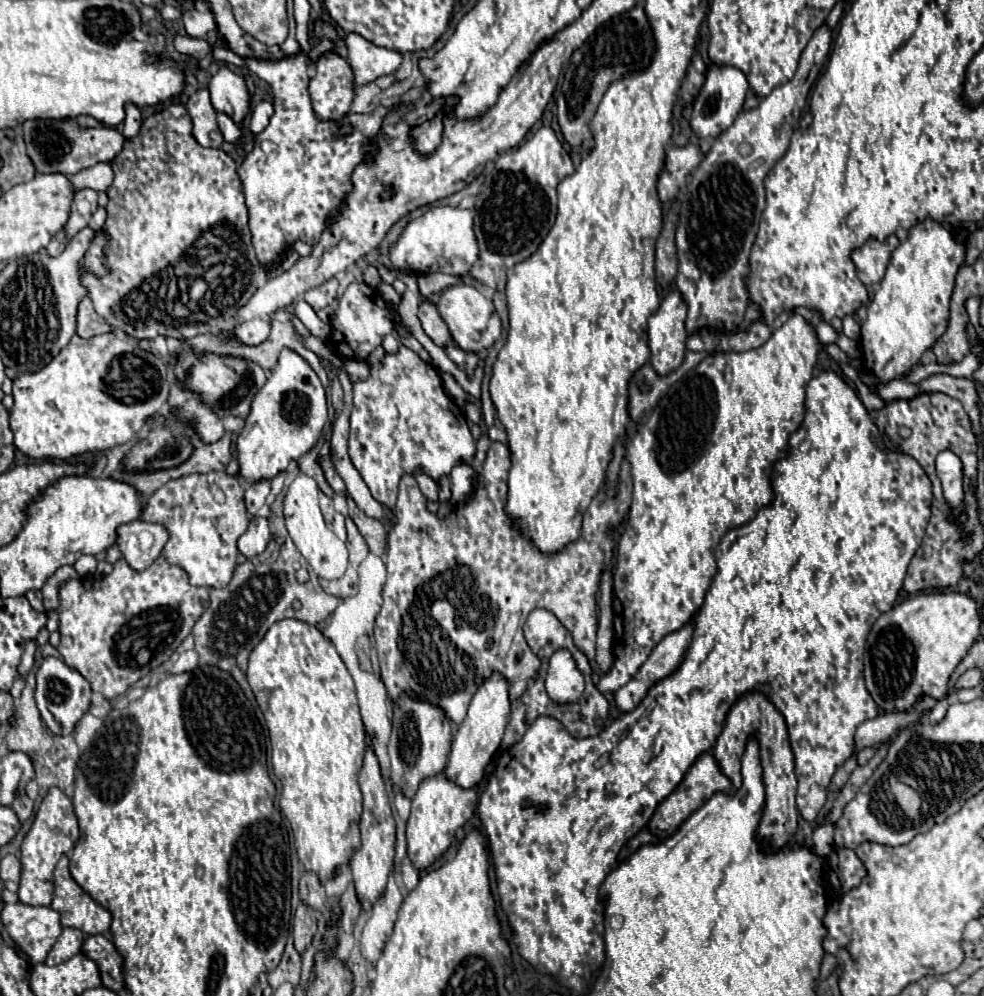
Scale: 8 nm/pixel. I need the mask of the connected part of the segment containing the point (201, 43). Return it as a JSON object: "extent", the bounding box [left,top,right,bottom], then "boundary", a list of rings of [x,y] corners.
{"extent":[173,36,211,60],"boundary":[[[175,36],[173,44],[175,44],[177,52],[181,52],[185,56],[193,56],[195,60],[203,60],[211,50],[211,46],[205,40],[191,38],[191,36]]]}

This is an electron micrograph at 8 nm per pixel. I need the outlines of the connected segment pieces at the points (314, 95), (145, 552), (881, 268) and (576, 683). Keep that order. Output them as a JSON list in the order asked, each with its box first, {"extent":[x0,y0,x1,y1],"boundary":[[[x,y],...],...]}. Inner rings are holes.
[{"extent":[309,52,355,118],"boundary":[[[335,52],[323,54],[317,62],[317,72],[309,82],[309,94],[317,118],[343,118],[355,98],[355,80],[347,60]]]},{"extent":[117,520,169,570],"boundary":[[[133,520],[117,528],[117,546],[133,570],[145,570],[161,554],[169,534],[161,524]]]},{"extent":[851,238,897,286],"boundary":[[[869,238],[863,246],[859,246],[859,248],[853,250],[851,260],[855,264],[857,278],[865,286],[871,286],[871,284],[881,282],[895,244],[897,244],[895,238],[889,238],[885,242],[879,242],[875,238]]]},{"extent":[545,650,585,704],"boundary":[[[559,650],[549,660],[547,680],[545,680],[547,694],[557,704],[577,702],[585,689],[583,674],[577,670],[571,654],[567,650]]]}]

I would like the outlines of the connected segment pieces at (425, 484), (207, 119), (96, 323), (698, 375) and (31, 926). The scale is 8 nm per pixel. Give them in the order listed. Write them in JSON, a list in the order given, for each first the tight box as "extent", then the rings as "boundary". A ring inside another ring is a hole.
[{"extent":[415,470,439,502],"boundary":[[[421,470],[415,472],[415,480],[417,480],[417,484],[419,484],[423,496],[425,496],[429,502],[437,502],[437,494],[439,494],[437,484],[435,484],[429,476],[425,476]]]},{"extent":[187,90,223,148],"boundary":[[[197,90],[189,100],[187,100],[187,110],[193,118],[193,136],[201,146],[209,148],[219,148],[223,144],[223,134],[217,126],[215,120],[215,110],[209,100],[209,90]]]},{"extent":[76,296,111,338],"boundary":[[[87,296],[78,305],[76,332],[81,338],[91,338],[97,334],[111,332],[111,326],[93,310],[93,304]]]},{"extent":[597,314,821,692],"boundary":[[[793,314],[781,328],[777,328],[771,338],[747,352],[715,352],[709,354],[705,360],[699,362],[693,370],[687,372],[687,376],[677,382],[677,386],[671,386],[669,392],[659,400],[659,404],[653,408],[649,420],[637,430],[633,440],[627,444],[627,460],[631,462],[631,472],[633,472],[633,504],[629,510],[629,518],[625,520],[625,532],[617,546],[617,566],[613,572],[613,666],[611,670],[601,678],[597,688],[601,692],[615,692],[621,686],[629,682],[629,678],[639,670],[639,666],[647,660],[649,652],[655,648],[655,644],[667,636],[669,632],[675,632],[683,628],[693,616],[697,614],[699,606],[703,604],[705,592],[715,576],[715,548],[725,536],[725,532],[743,526],[745,522],[751,522],[755,514],[767,506],[773,500],[773,490],[771,490],[771,472],[773,472],[773,460],[771,458],[781,458],[783,452],[789,448],[789,436],[791,432],[801,426],[805,418],[805,388],[813,376],[813,366],[815,366],[815,354],[819,352],[821,342],[815,334],[815,328],[805,322],[803,316]]]},{"extent":[1,902,61,964],"boundary":[[[21,902],[5,904],[1,922],[13,942],[29,956],[31,964],[45,962],[49,950],[61,934],[59,912],[43,906],[27,906]]]}]

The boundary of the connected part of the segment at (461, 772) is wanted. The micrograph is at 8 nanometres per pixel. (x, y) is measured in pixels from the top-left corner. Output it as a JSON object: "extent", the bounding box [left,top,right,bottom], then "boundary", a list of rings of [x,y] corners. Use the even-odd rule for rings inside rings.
{"extent":[447,674,511,788],"boundary":[[[491,674],[475,692],[471,698],[469,710],[465,720],[459,724],[455,736],[453,736],[453,746],[447,762],[447,778],[459,784],[461,788],[471,788],[475,786],[481,776],[485,766],[489,764],[491,756],[501,744],[505,726],[509,722],[511,714],[511,702],[509,702],[509,684],[501,674]]]}

